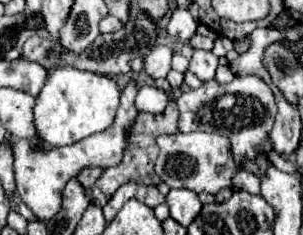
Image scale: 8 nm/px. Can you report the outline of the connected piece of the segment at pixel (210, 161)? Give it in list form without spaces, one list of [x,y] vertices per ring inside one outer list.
[[[177,132],[177,134],[167,134],[167,136],[159,136],[157,144],[161,148],[157,164],[155,164],[155,172],[157,176],[169,184],[171,188],[191,188],[197,194],[201,192],[211,192],[217,194],[221,188],[229,186],[231,188],[231,178],[239,168],[245,168],[249,172],[255,174],[263,174],[267,170],[269,158],[267,156],[259,156],[257,160],[251,162],[235,162],[231,156],[231,146],[229,140],[225,140],[225,136],[219,134],[207,134],[207,132]]]

